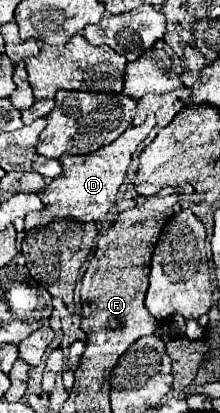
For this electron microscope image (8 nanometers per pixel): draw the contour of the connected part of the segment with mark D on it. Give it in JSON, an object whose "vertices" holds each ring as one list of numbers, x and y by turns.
{"vertices":[[147,117,143,125,129,127,119,139,109,143,107,147,101,147,87,155,63,155,59,157,59,163,63,167,63,173,55,177,45,191,41,193,43,211,29,213,25,217,25,231,31,231,37,225,51,223,55,219,77,219,77,221,99,221,103,219,109,209,115,205,115,195,119,185,125,179,127,167,131,163,131,155,135,153,137,145,147,137,147,133,155,127,155,119]]}

